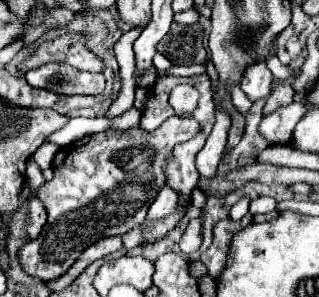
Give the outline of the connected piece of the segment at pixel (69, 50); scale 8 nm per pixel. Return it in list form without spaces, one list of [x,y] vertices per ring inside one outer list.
[[[66,33],[66,35],[62,35],[54,41],[40,43],[38,49],[24,63],[18,65],[20,77],[24,77],[26,71],[36,69],[36,67],[50,63],[50,61],[70,63],[70,65],[74,65],[76,69],[82,69],[82,71],[94,71],[94,73],[104,71],[102,59],[86,47],[84,33]]]

